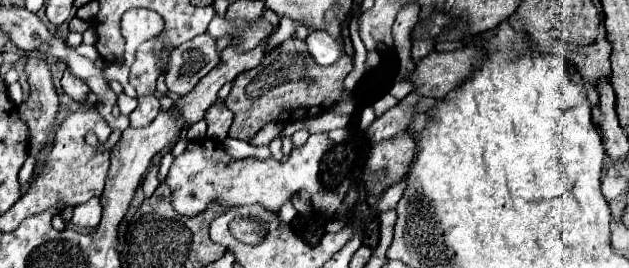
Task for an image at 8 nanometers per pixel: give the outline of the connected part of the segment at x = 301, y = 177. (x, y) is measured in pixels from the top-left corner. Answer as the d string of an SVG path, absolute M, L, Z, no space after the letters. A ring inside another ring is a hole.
M310 135L306 145L294 149L286 163L278 163L272 157L264 161L256 157L234 159L224 151L220 141L212 141L212 139L204 139L204 143L190 141L184 153L178 155L174 163L170 165L170 171L166 177L166 185L172 191L172 207L178 215L184 215L184 217L194 217L202 213L208 207L208 203L220 203L228 207L262 203L268 209L278 211L286 199L296 195L300 189L306 189L308 193L312 193L312 205L320 213L334 215L334 217L346 217L348 209L358 199L356 181L346 179L338 189L328 191L320 185L320 179L318 179L320 161L332 145L334 143L326 135Z

